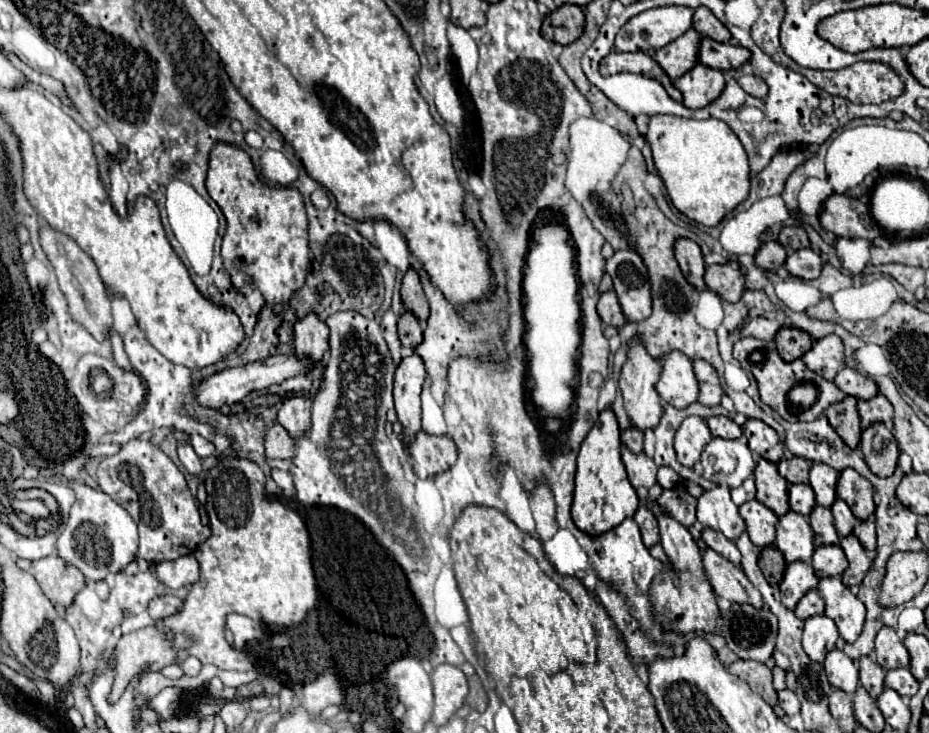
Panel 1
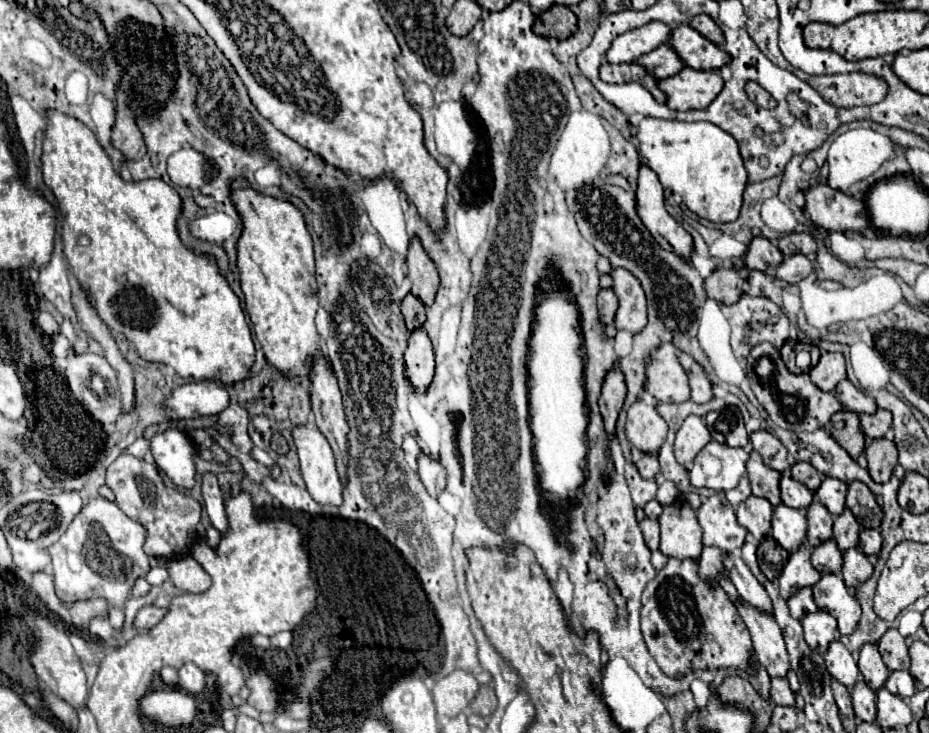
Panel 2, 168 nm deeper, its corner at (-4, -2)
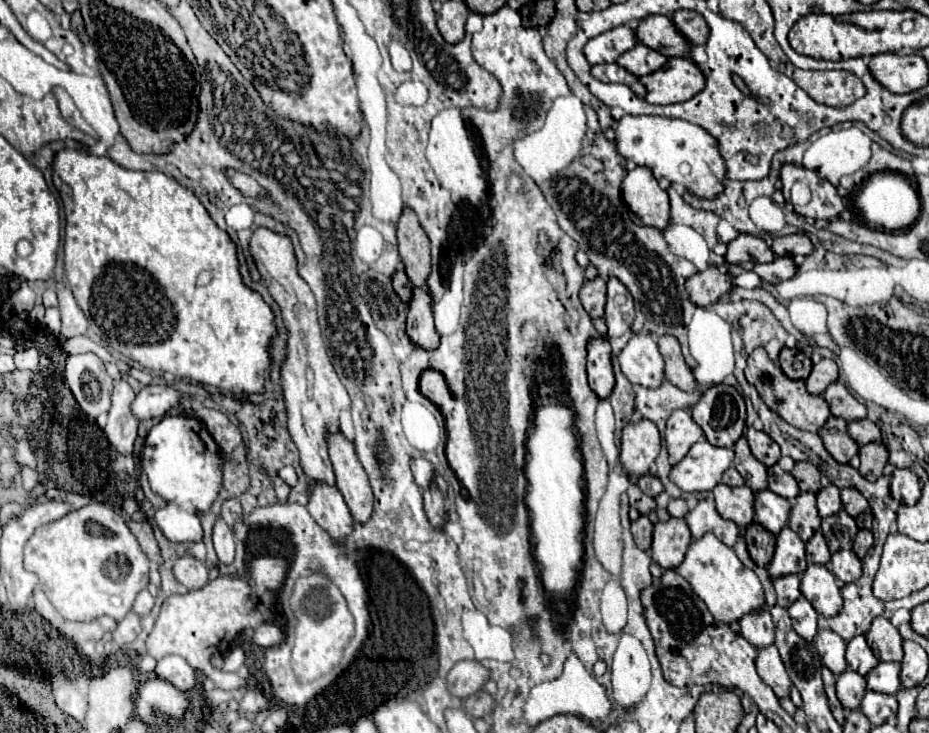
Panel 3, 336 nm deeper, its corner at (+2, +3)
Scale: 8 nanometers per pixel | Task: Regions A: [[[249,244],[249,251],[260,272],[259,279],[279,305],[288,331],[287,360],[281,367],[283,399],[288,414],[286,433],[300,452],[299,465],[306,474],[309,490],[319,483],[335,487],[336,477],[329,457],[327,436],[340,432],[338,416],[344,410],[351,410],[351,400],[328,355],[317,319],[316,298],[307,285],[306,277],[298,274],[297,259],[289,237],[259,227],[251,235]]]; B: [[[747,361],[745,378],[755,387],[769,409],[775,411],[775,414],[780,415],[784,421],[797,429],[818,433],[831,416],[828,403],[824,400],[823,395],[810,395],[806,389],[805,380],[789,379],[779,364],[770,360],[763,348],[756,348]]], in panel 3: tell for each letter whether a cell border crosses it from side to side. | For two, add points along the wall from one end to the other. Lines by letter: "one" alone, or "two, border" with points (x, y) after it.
A: one
B: one

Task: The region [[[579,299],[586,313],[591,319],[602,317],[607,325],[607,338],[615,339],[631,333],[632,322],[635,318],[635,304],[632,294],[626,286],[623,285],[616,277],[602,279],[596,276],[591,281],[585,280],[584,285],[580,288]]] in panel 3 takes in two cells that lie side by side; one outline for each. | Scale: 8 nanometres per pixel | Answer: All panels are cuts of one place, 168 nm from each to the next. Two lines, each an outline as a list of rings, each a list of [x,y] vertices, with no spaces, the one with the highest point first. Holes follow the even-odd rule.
[[[596,276],[591,281],[585,280],[580,288],[579,299],[591,319],[604,317],[607,300],[607,280]]]
[[[616,277],[607,280],[607,300],[605,323],[607,338],[615,339],[631,333],[632,322],[635,318],[635,304],[632,294]]]

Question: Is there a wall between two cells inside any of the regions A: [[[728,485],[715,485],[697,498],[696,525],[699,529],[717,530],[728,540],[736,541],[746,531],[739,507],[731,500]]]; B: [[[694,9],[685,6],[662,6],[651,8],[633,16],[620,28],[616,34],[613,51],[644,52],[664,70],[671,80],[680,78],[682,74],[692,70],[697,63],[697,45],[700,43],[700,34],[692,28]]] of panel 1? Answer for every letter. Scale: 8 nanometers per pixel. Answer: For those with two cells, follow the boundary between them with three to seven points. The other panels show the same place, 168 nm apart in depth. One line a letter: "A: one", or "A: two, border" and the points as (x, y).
A: one
B: two, border (691, 28), (688, 28), (681, 35), (660, 47), (651, 55)

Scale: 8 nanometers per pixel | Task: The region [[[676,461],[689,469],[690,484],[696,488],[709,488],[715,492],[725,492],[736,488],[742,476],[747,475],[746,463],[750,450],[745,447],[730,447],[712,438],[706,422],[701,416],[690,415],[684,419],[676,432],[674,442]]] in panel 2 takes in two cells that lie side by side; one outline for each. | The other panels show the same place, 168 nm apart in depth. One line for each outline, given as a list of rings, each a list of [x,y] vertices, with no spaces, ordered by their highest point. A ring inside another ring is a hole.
[[[688,416],[676,432],[676,442],[673,446],[674,452],[676,452],[676,461],[684,468],[691,469],[698,452],[712,439],[703,417]]]
[[[712,439],[694,458],[689,469],[690,484],[715,492],[736,488],[740,478],[747,475],[749,453],[748,448],[726,446]]]

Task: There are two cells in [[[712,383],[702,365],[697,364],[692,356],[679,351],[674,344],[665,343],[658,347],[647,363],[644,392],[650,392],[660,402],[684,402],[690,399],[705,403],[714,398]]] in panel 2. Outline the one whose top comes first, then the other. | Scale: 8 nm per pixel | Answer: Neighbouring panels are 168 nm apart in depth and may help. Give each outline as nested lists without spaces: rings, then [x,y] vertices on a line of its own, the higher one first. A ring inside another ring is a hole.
[[[665,343],[660,345],[653,353],[652,358],[649,359],[645,372],[644,392],[650,392],[660,402],[684,402],[690,399],[691,389],[688,374],[680,364],[679,350],[674,344]]]
[[[679,351],[679,360],[685,372],[688,374],[689,387],[691,389],[690,400],[696,403],[705,403],[713,400],[713,382],[708,377],[704,368],[702,368],[702,365],[697,364],[696,360],[693,360],[689,354],[681,351]]]

